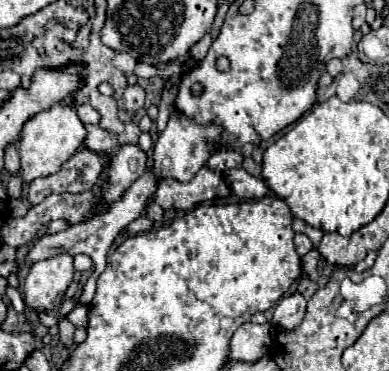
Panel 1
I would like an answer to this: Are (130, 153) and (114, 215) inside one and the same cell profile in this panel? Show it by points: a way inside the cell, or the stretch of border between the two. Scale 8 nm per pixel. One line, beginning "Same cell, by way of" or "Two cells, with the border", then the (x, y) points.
Two cells, with the border (98, 212), (102, 212), (105, 210), (105, 206), (120, 199), (124, 191), (147, 170)

